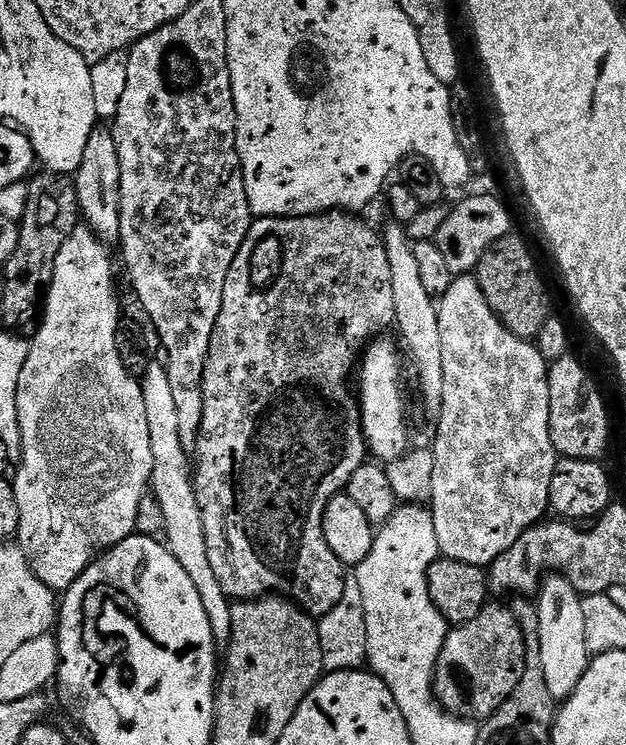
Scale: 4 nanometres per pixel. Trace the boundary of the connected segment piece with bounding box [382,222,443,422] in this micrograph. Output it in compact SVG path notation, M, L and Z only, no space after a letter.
M392 222L389 223L388 229L383 229L382 232L382 239L384 242L384 249L386 250L386 258L390 262L390 275L392 279L392 284L394 286L394 314L396 315L396 322L394 325L395 331L400 331L400 336L402 339L404 339L404 348L403 351L406 353L408 351L408 356L410 359L412 359L412 364L414 367L416 367L416 376L418 379L420 379L420 396L422 399L424 399L424 408L426 411L428 411L428 416L430 418L429 421L435 422L440 419L440 411L442 410L442 385L443 385L443 375L442 375L442 342L441 339L438 338L438 314L436 313L436 309L438 307L437 301L430 295L426 294L426 290L422 287L422 282L420 280L420 275L418 271L418 258L416 257L416 249L413 246L413 243L410 241L408 242L408 236L403 227L401 225Z

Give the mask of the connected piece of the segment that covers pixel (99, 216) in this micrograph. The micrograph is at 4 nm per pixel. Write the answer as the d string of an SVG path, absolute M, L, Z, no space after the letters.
M98 126L90 134L90 142L86 142L86 151L82 153L82 166L74 174L76 197L80 203L80 215L83 223L92 229L93 234L101 242L119 241L120 239L120 167L118 166L118 146L107 127Z

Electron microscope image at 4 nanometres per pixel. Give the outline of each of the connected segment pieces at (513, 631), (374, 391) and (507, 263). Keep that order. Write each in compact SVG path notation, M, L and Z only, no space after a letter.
M489 603L470 622L453 627L436 663L432 690L437 704L450 716L469 722L491 718L514 694L526 662L526 646L511 607Z
M377 338L368 345L362 359L358 364L358 380L360 376L360 392L358 388L358 403L360 405L360 424L364 427L364 442L369 453L372 452L377 456L375 459L380 462L391 462L400 459L401 456L405 455L409 451L410 445L408 445L408 416L404 413L404 384L400 381L400 356L401 353L398 351L396 353L396 348L391 344L390 341L384 340L388 338Z
M516 234L503 236L476 265L474 275L480 283L486 302L490 302L492 313L501 320L515 336L531 341L550 317L548 292L544 280L536 269L532 252L516 237Z

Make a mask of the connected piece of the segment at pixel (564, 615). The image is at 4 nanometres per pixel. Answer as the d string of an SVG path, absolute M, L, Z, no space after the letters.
M552 574L541 583L534 607L538 614L538 642L542 674L546 674L546 687L550 690L553 700L569 700L578 682L582 682L582 674L586 674L590 663L590 653L586 646L583 599L580 593L574 590L574 586L570 586L568 579L559 574Z

